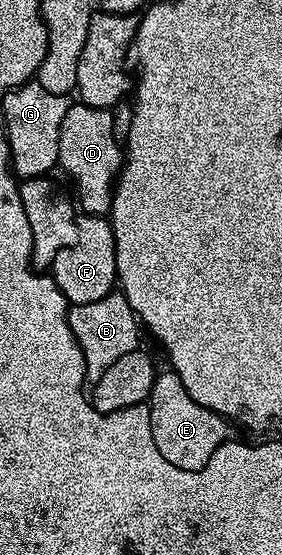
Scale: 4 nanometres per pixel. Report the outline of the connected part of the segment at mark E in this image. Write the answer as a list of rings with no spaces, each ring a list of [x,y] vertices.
[[[171,369],[162,370],[151,385],[149,394],[149,414],[147,416],[147,435],[155,441],[155,449],[170,461],[193,459],[194,468],[207,465],[218,454],[229,435],[230,424],[211,409],[199,405],[183,385],[183,381]]]

